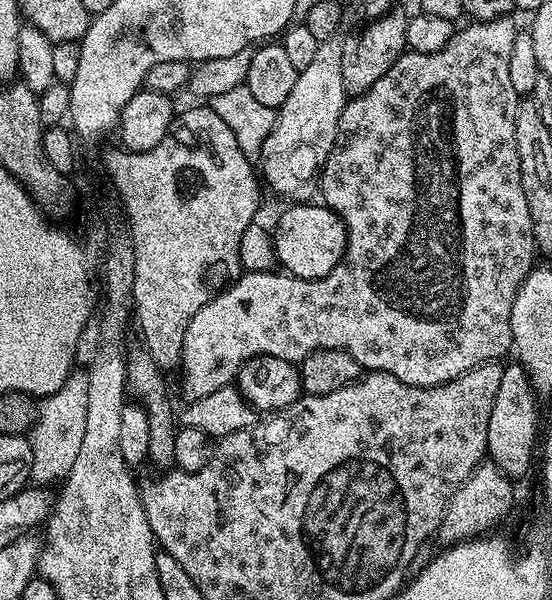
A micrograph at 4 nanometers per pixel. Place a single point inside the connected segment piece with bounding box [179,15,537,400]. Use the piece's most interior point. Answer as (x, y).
(424, 172)

